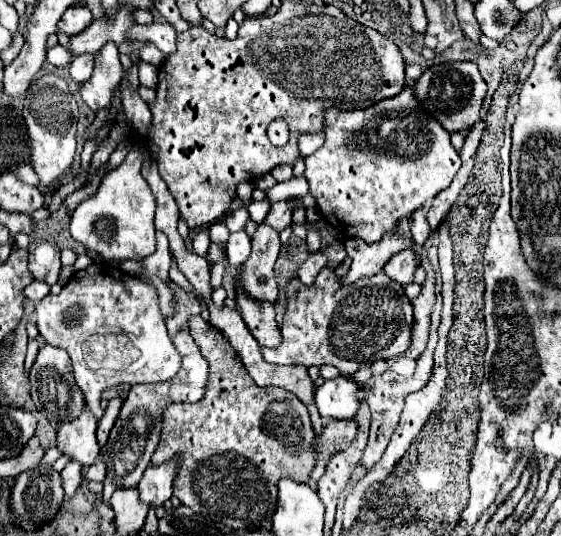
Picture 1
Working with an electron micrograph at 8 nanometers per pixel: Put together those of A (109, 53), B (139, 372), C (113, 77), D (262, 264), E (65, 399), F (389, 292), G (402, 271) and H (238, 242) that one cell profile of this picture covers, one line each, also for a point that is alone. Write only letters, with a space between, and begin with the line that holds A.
A C
B
D
E
F
G
H

